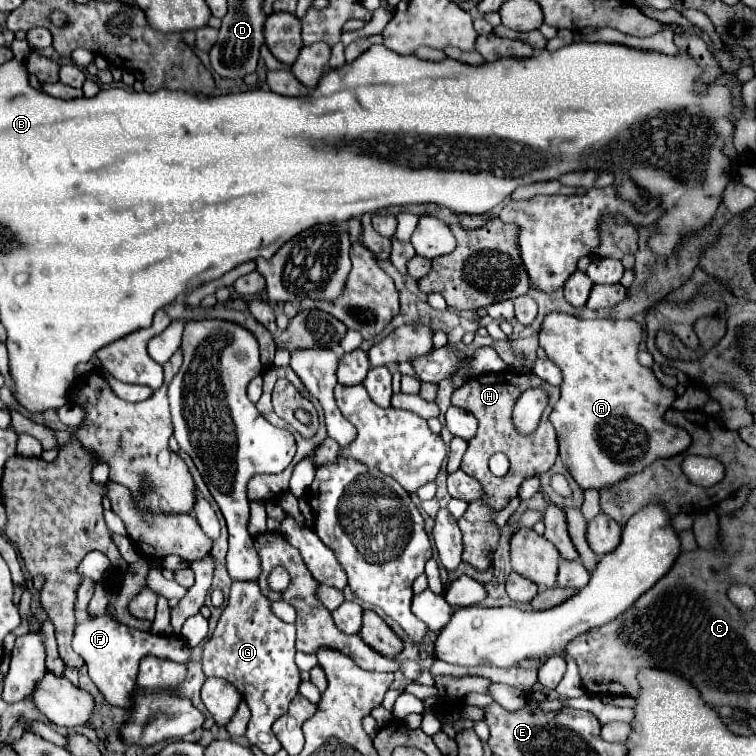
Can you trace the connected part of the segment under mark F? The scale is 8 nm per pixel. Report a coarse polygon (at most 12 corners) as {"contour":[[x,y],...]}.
{"contour":[[85,616],[73,650],[111,706],[133,708],[145,656],[189,666],[177,634]]}

